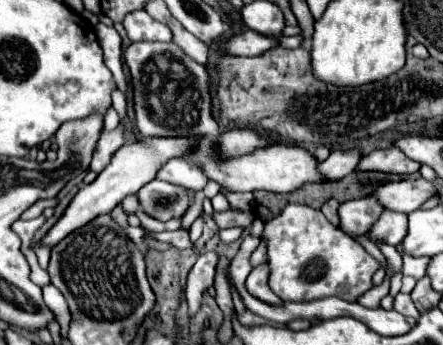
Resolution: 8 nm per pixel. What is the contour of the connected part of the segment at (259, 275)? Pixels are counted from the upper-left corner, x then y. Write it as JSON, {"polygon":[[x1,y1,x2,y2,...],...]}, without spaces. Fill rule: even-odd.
{"polygon":[[262,264,262,266,256,266,248,280,246,280,246,290,250,290,250,294,254,294,254,298,270,304,270,306,282,306,282,300,268,288,268,266]]}

